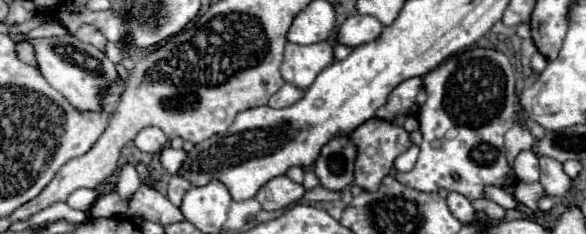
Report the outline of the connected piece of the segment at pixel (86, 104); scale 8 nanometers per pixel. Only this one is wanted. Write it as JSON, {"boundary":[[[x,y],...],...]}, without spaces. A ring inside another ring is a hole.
{"boundary":[[[53,36],[53,38],[33,38],[27,40],[35,50],[37,66],[43,78],[59,90],[75,108],[79,110],[99,110],[99,94],[107,88],[109,82],[117,80],[113,62],[95,46],[79,42],[73,36]]]}

